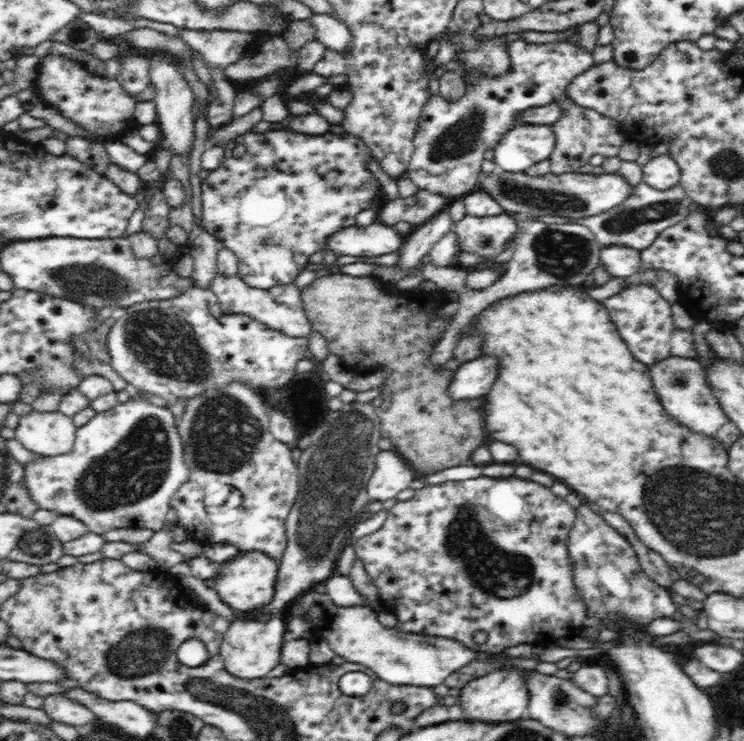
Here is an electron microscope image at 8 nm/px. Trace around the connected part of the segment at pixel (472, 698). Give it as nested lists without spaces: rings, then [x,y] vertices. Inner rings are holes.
[[[512,667],[511,669],[490,670],[484,676],[471,680],[461,688],[459,708],[462,710],[464,721],[480,721],[482,723],[503,723],[520,719],[528,706],[528,683],[524,671]]]

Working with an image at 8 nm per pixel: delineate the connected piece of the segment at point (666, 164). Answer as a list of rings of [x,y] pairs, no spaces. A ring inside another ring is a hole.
[[[670,155],[650,157],[642,168],[642,180],[654,189],[669,189],[681,180],[680,167]]]

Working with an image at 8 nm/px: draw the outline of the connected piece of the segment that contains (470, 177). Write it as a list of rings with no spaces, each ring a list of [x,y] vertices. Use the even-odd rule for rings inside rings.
[[[519,39],[507,43],[507,51],[511,62],[511,69],[507,73],[488,77],[472,69],[469,73],[471,85],[465,84],[465,93],[458,100],[450,101],[436,93],[431,94],[423,104],[424,110],[413,138],[414,150],[407,170],[408,178],[418,190],[445,195],[451,199],[462,198],[463,195],[476,190],[482,177],[481,163],[485,160],[484,152],[494,149],[500,138],[504,138],[504,134],[516,126],[516,121],[524,112],[547,105],[564,96],[572,79],[595,65],[592,53],[568,41],[535,44]]]

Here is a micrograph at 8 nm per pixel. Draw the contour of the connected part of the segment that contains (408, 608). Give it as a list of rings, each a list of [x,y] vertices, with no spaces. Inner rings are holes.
[[[482,475],[460,481],[447,481],[441,484],[425,485],[416,489],[414,496],[406,501],[398,501],[387,510],[387,518],[381,528],[369,535],[359,538],[355,546],[355,556],[362,559],[364,569],[370,577],[378,593],[384,611],[397,618],[396,629],[405,633],[423,634],[447,639],[454,639],[464,643],[464,646],[487,657],[500,654],[509,646],[522,643],[548,642],[548,638],[570,636],[572,630],[587,625],[586,603],[582,601],[580,592],[574,585],[572,576],[572,557],[568,555],[568,534],[576,520],[576,509],[572,508],[564,498],[556,496],[550,488],[544,488],[532,480],[522,478],[491,478]],[[474,632],[486,632],[487,640],[484,644],[474,642]]]

